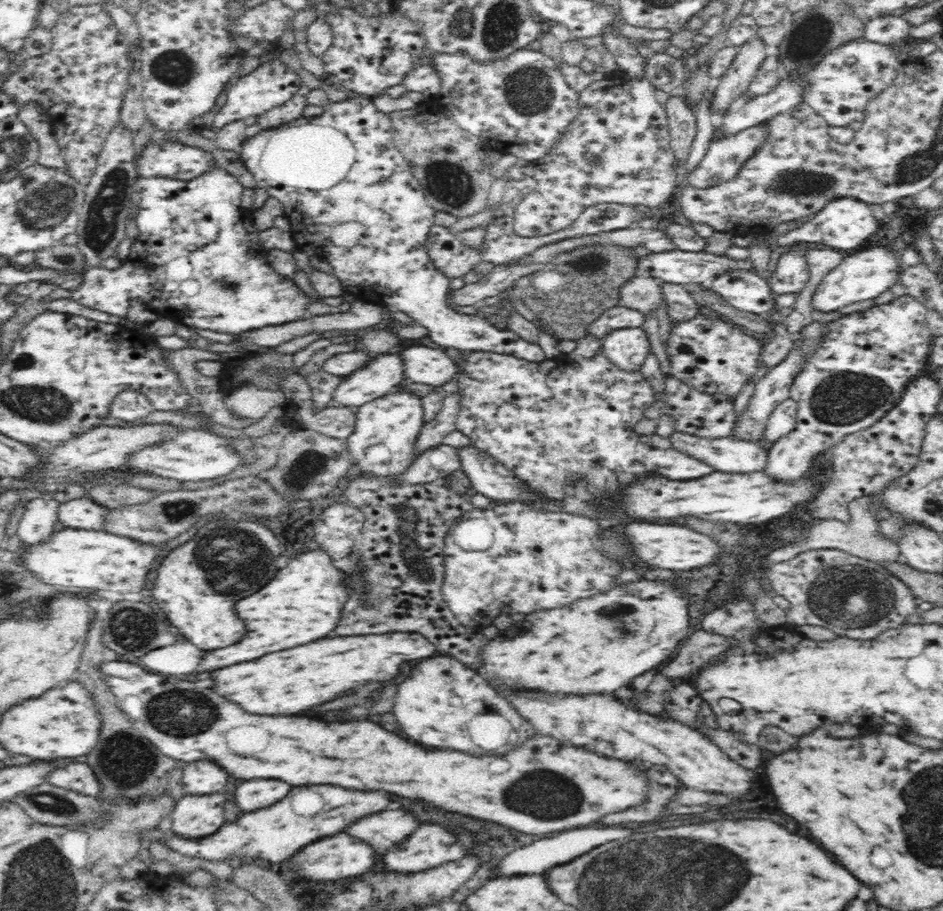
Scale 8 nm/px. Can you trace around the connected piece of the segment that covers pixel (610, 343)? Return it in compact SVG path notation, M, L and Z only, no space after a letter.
M619 328L606 333L601 340L603 355L618 368L638 371L650 354L650 343L642 328Z

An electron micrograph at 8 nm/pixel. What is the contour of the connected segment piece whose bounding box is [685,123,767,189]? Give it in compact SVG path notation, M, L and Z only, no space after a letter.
M764 123L728 138L712 140L700 164L685 177L687 186L706 189L732 180L766 137L767 126Z

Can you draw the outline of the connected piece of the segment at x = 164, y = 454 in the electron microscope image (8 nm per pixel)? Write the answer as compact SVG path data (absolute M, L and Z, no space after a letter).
M183 429L178 432L176 438L166 440L156 446L144 448L136 454L130 456L132 468L144 470L144 472L154 472L164 478L174 478L182 482L196 482L196 480L214 480L226 476L242 466L243 459L237 454L226 437L209 433L201 429Z

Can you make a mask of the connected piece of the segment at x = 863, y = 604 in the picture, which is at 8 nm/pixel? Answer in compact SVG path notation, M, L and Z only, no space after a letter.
M838 549L809 550L804 554L797 554L794 558L784 562L773 564L766 572L774 594L784 596L790 607L782 613L787 618L788 627L799 627L804 624L810 626L830 626L834 634L844 634L854 640L872 640L884 630L898 628L904 624L904 620L918 611L914 603L915 596L910 588L896 578L884 565L848 554Z

